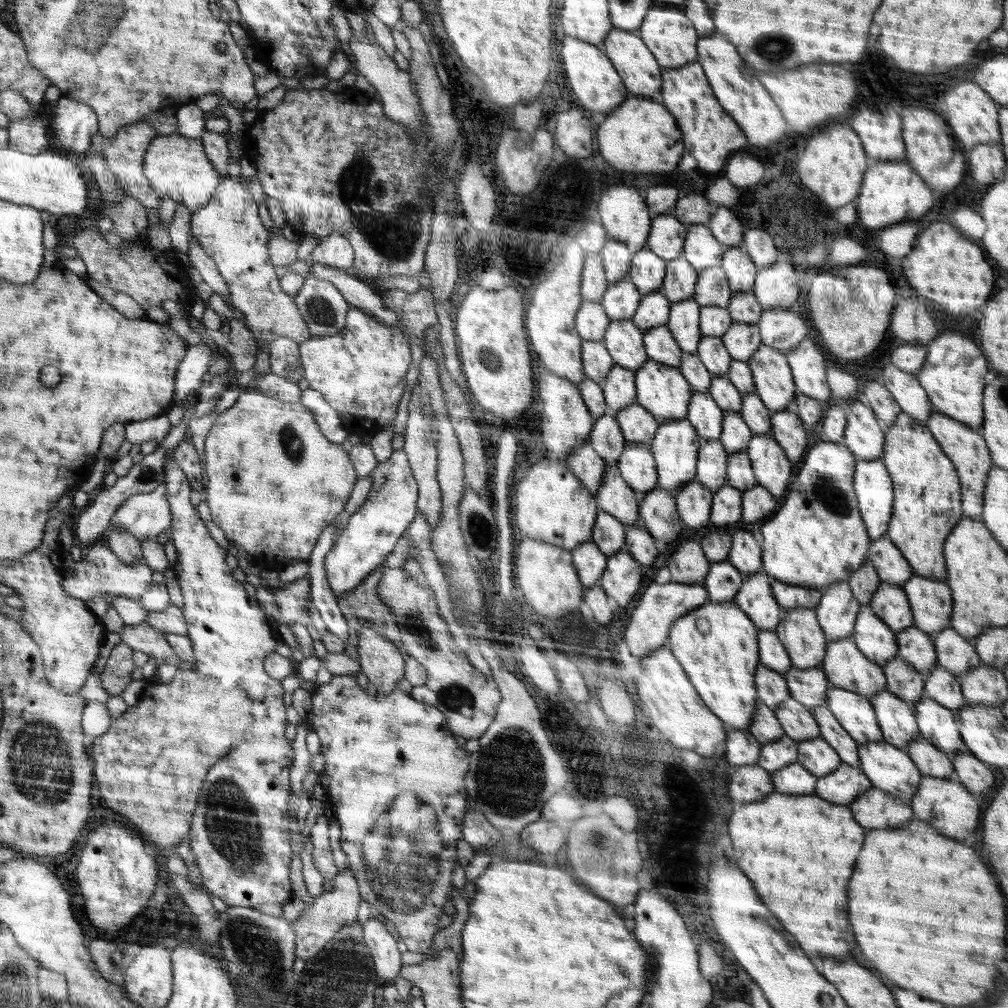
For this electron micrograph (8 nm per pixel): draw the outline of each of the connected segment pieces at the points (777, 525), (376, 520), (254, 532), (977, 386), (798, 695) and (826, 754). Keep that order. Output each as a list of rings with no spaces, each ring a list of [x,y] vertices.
[[[824,440],[810,448],[796,480],[788,486],[784,504],[779,504],[761,528],[764,537],[762,571],[772,580],[822,591],[835,582],[847,582],[851,574],[860,570],[861,565],[867,561],[871,540],[861,520],[853,489],[856,461],[850,449],[842,442]]]
[[[394,450],[390,459],[379,462],[370,477],[372,489],[367,499],[350,516],[325,558],[327,581],[335,597],[354,590],[378,565],[385,564],[398,538],[416,516],[418,488],[403,450]]]
[[[248,388],[247,392],[240,392],[238,400],[230,408],[220,413],[213,423],[205,440],[206,463],[204,474],[206,476],[206,485],[203,491],[203,498],[211,510],[212,520],[215,521],[224,531],[226,538],[234,541],[241,548],[244,548],[255,560],[268,559],[270,566],[281,566],[298,561],[308,562],[309,556],[313,551],[316,540],[320,532],[330,526],[346,506],[347,500],[351,495],[353,486],[357,481],[357,474],[349,459],[347,445],[334,444],[330,442],[320,432],[313,414],[297,402],[284,402],[279,398],[270,398],[267,394],[262,394],[258,389]]]
[[[946,332],[927,348],[922,368],[916,374],[934,410],[980,431],[983,425],[984,356],[980,348],[960,332]]]
[[[791,666],[785,674],[786,684],[790,696],[807,706],[809,710],[815,706],[827,704],[827,692],[830,683],[822,668],[796,669]]]
[[[821,737],[797,742],[797,762],[820,778],[834,772],[841,765],[838,753]]]

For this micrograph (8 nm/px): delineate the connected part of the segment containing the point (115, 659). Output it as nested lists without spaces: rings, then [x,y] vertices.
[[[125,642],[117,644],[110,657],[104,671],[99,675],[102,680],[102,689],[110,696],[118,696],[124,692],[124,688],[132,682],[130,672],[132,672],[132,647]]]

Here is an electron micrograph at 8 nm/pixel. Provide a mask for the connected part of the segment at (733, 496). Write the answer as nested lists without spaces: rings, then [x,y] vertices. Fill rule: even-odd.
[[[728,484],[714,492],[710,522],[720,528],[730,524],[741,526],[742,493],[743,491]]]

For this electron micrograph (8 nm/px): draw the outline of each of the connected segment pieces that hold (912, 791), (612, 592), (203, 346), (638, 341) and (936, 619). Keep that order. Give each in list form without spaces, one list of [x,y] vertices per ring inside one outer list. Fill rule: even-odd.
[[[883,740],[857,747],[860,768],[870,783],[909,804],[917,793],[922,777],[910,755]]]
[[[621,550],[608,556],[604,574],[598,584],[619,606],[626,608],[638,594],[642,584],[642,566],[630,554]]]
[[[205,340],[196,345],[187,345],[176,371],[174,404],[179,404],[190,391],[201,387],[202,376],[208,370],[216,349],[212,342]]]
[[[630,319],[610,321],[602,341],[612,360],[622,368],[636,371],[648,359],[643,334]]]
[[[913,574],[902,587],[912,609],[914,627],[934,637],[951,626],[952,596],[944,582]]]

